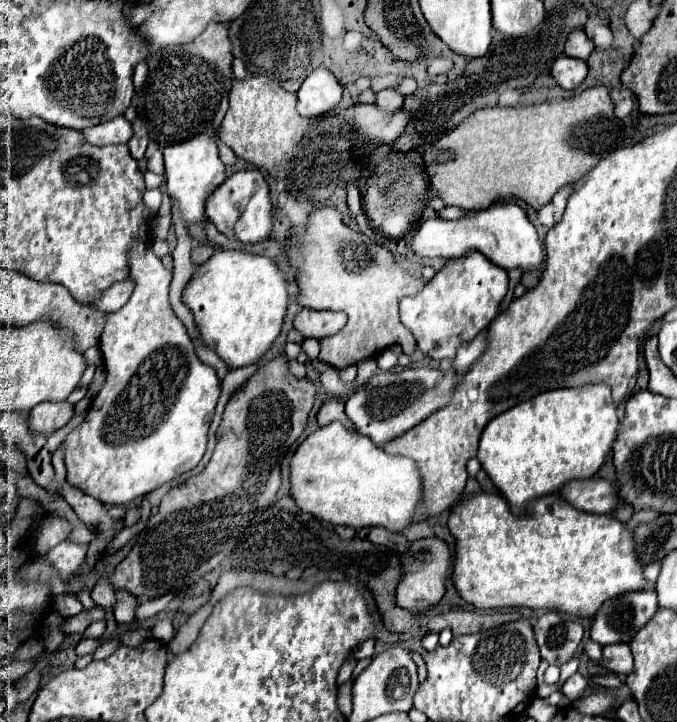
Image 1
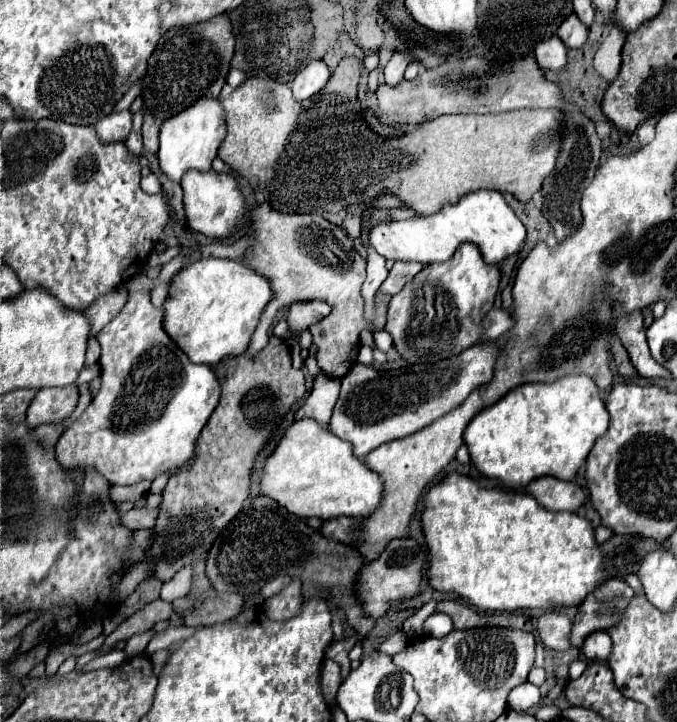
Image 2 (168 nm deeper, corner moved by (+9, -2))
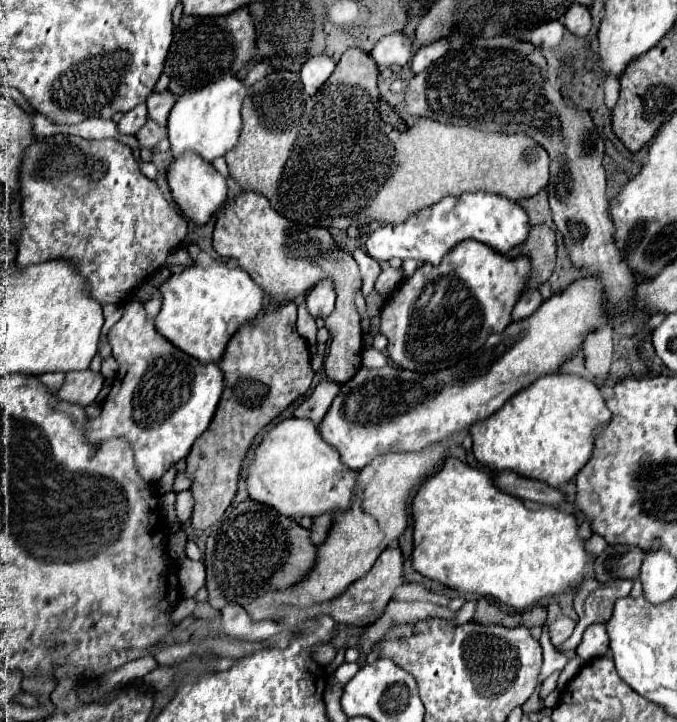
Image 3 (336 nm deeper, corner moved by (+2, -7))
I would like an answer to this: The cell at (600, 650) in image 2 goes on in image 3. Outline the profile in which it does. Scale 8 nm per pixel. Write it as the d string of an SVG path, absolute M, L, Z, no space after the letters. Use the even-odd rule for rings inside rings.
M601 622L591 624L585 630L581 644L577 646L577 656L581 656L585 662L589 662L593 658L605 656L607 652L609 652L609 636L607 636L605 624L601 624Z

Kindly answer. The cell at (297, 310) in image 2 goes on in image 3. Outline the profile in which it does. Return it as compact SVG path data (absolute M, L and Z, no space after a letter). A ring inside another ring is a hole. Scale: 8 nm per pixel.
M321 280L307 296L307 308L313 318L327 318L335 308L333 280Z

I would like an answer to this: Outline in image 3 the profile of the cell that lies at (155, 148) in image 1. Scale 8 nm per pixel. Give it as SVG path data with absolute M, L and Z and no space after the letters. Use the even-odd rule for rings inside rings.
M169 90L153 92L153 94L147 98L149 118L155 120L159 126L167 126L167 116L169 116L173 104L175 104L175 100L173 100L173 94L171 94Z

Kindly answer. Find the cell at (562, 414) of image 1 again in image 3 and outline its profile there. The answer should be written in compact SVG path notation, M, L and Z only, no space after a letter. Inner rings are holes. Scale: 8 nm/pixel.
M547 374L509 398L503 408L471 426L473 454L493 472L513 470L553 488L573 480L589 462L593 430L609 422L611 412L599 388L583 376Z

